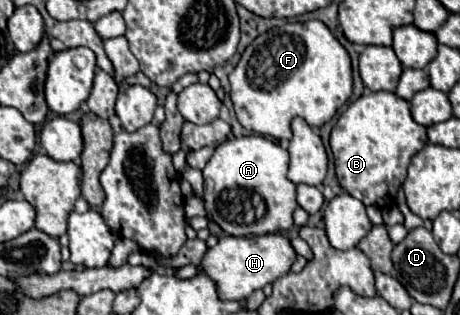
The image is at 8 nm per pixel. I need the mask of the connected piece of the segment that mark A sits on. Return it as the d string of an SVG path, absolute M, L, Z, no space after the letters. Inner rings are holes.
M264 136L232 138L216 146L204 172L204 202L212 220L230 236L286 232L298 208L296 184L286 178L288 150Z

